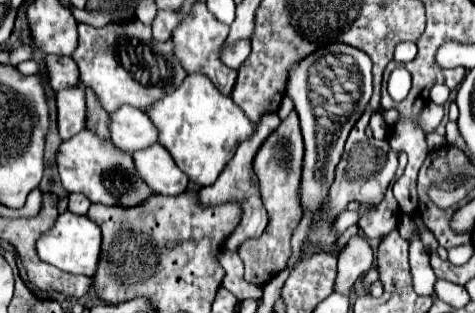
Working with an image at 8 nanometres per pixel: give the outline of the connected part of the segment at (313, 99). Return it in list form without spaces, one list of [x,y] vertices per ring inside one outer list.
[[[331,42],[323,48],[317,48],[315,52],[311,52],[309,56],[305,56],[303,60],[299,60],[291,70],[289,70],[289,78],[287,78],[287,96],[293,100],[293,108],[299,114],[299,122],[301,122],[301,134],[303,134],[303,142],[305,142],[305,160],[303,160],[303,178],[301,178],[301,188],[299,188],[299,202],[301,202],[301,210],[303,214],[311,216],[311,224],[307,228],[307,236],[303,240],[303,244],[311,244],[317,246],[321,252],[329,252],[333,256],[339,256],[339,248],[335,248],[337,244],[337,234],[333,230],[335,218],[327,216],[327,198],[329,198],[329,188],[333,184],[335,178],[335,168],[341,160],[343,154],[343,146],[345,140],[351,132],[351,128],[355,126],[355,122],[361,118],[361,114],[367,110],[369,106],[369,98],[371,98],[371,58],[359,50],[353,48],[349,44],[343,42]]]

